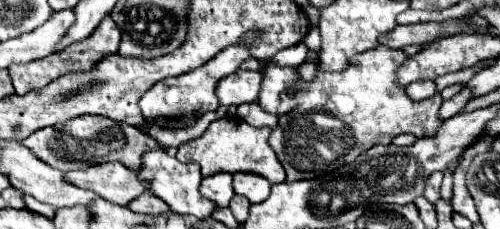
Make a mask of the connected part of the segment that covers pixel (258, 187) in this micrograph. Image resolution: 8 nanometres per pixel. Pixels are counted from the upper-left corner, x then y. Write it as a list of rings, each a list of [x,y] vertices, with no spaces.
[[[236,172],[232,176],[234,176],[234,182],[232,182],[234,192],[240,196],[246,196],[250,200],[250,204],[258,204],[268,198],[270,184],[262,176],[244,174],[244,172]]]

